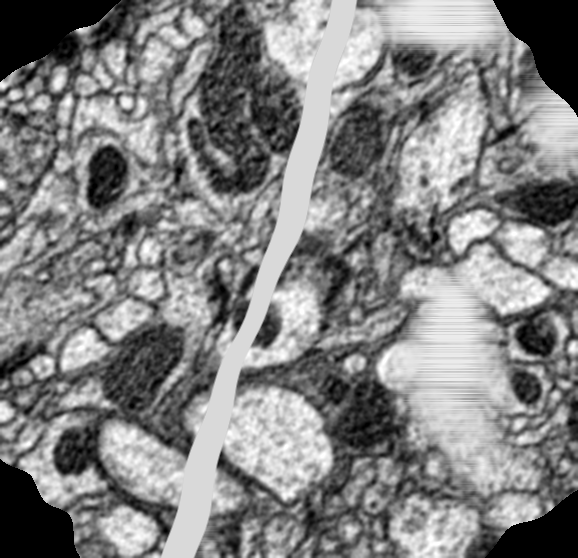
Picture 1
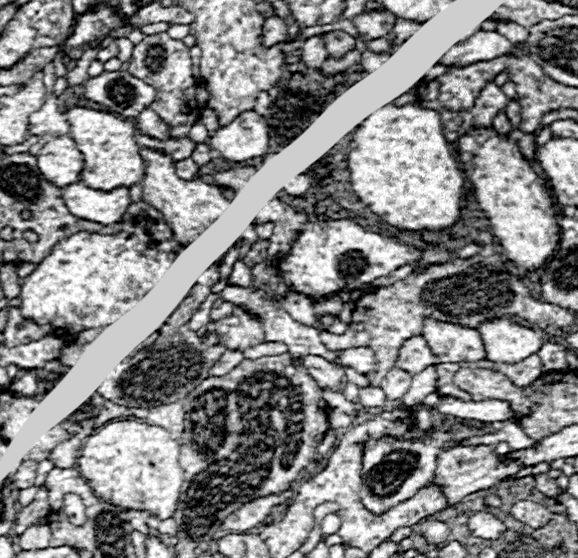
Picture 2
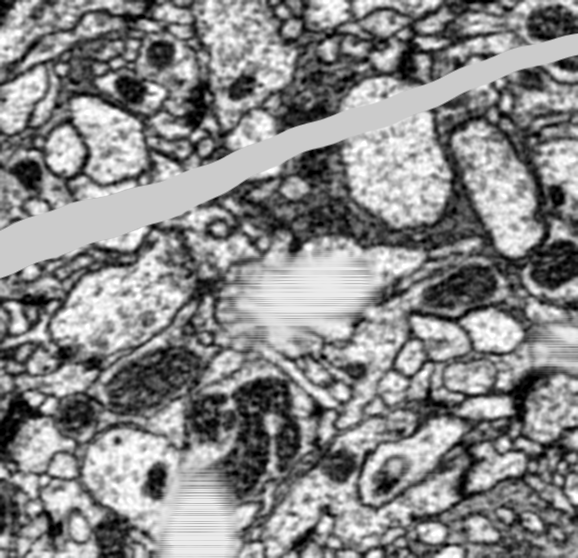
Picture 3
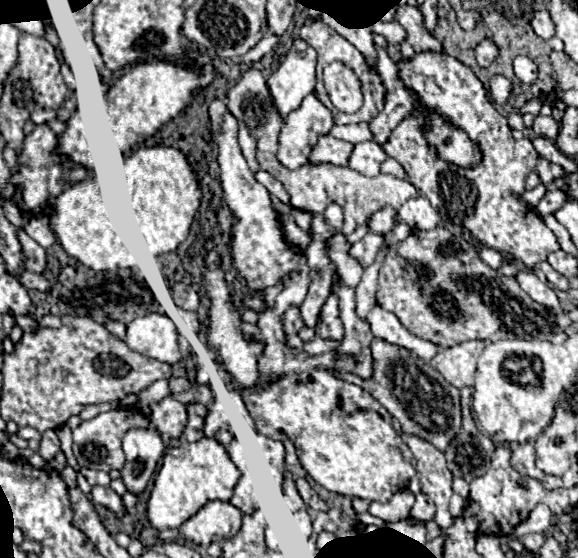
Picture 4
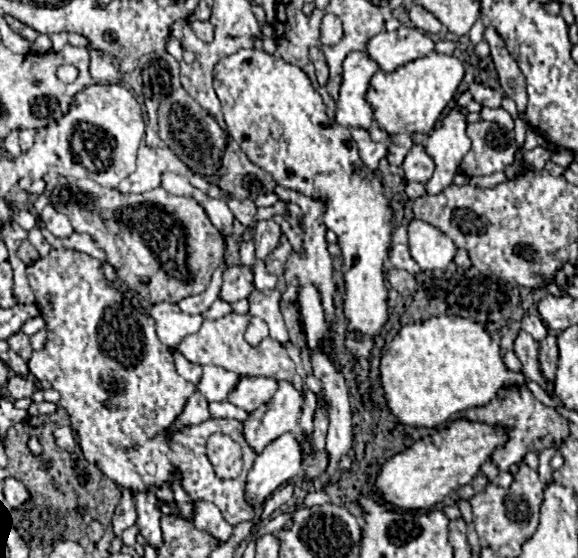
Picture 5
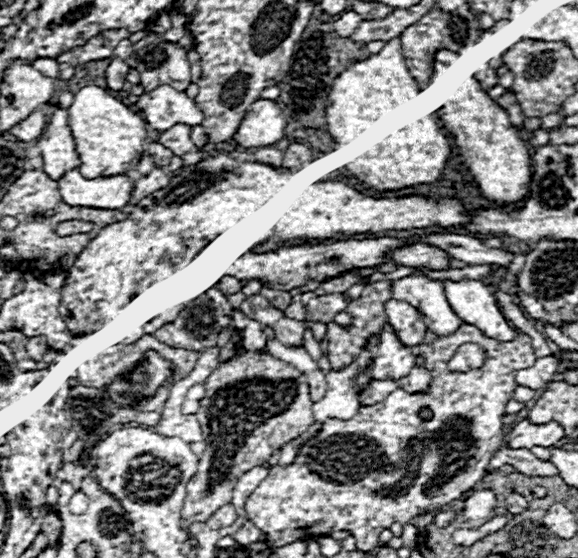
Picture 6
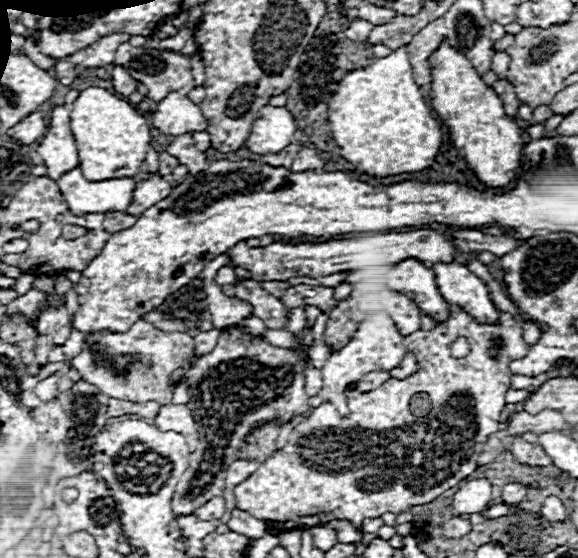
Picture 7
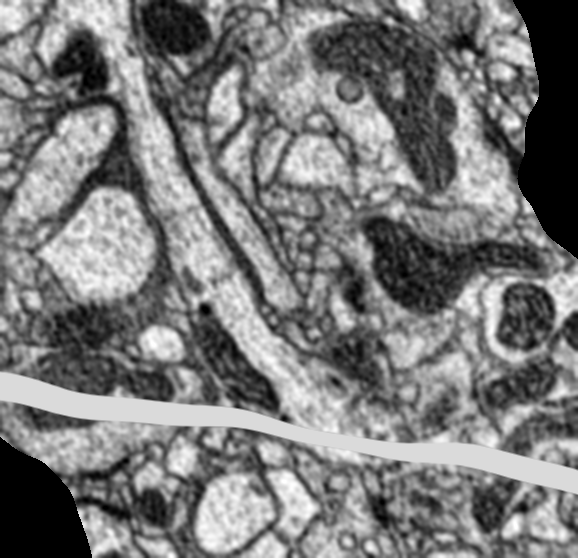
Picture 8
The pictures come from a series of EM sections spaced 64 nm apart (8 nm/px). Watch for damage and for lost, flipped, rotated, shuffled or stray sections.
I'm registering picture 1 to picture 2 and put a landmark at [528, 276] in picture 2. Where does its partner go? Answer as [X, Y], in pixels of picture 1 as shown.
[108, 418]

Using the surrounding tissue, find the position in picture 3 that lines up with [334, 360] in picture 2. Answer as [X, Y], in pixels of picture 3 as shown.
[334, 373]

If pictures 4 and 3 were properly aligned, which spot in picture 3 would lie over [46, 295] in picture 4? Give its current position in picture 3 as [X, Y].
[323, 44]

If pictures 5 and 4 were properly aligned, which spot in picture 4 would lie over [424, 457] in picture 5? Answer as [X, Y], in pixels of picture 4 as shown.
[139, 120]

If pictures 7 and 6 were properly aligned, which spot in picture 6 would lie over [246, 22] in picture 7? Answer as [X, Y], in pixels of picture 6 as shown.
[239, 13]

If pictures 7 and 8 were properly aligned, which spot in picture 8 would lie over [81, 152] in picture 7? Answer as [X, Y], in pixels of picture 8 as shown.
[260, 528]

